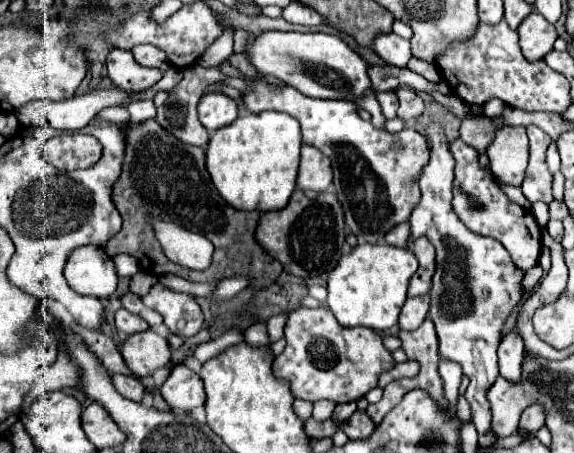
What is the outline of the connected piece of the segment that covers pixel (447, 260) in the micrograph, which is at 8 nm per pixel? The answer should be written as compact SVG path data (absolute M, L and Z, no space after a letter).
M437 123L427 125L431 139L431 159L421 169L419 189L421 201L411 213L411 239L427 235L437 251L437 271L433 275L433 287L429 291L431 309L429 317L435 323L439 337L439 355L457 361L463 373L471 379L465 397L473 411L473 425L479 435L491 431L491 407L487 401L487 389L499 377L497 347L501 341L501 329L511 309L521 301L523 289L519 271L505 247L491 239L471 233L457 217L451 205L451 185L455 159L449 151L449 143L443 135L443 127Z

